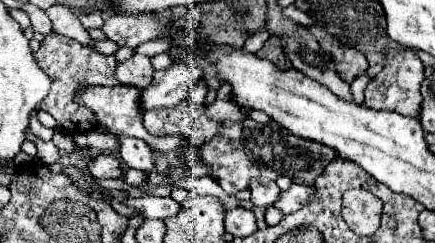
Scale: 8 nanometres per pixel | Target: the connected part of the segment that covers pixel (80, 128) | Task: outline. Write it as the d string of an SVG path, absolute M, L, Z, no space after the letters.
M47 35L41 43L41 49L35 53L35 59L41 65L41 69L49 77L55 79L55 83L51 85L51 93L43 99L41 109L49 111L55 117L57 125L69 135L95 129L95 125L97 125L95 113L91 113L91 109L87 109L85 105L81 105L75 99L75 91L79 91L81 85L117 85L119 81L113 77L113 71L117 65L115 55L109 55L109 57L101 55L101 53L77 43L75 39L69 39L63 35Z

